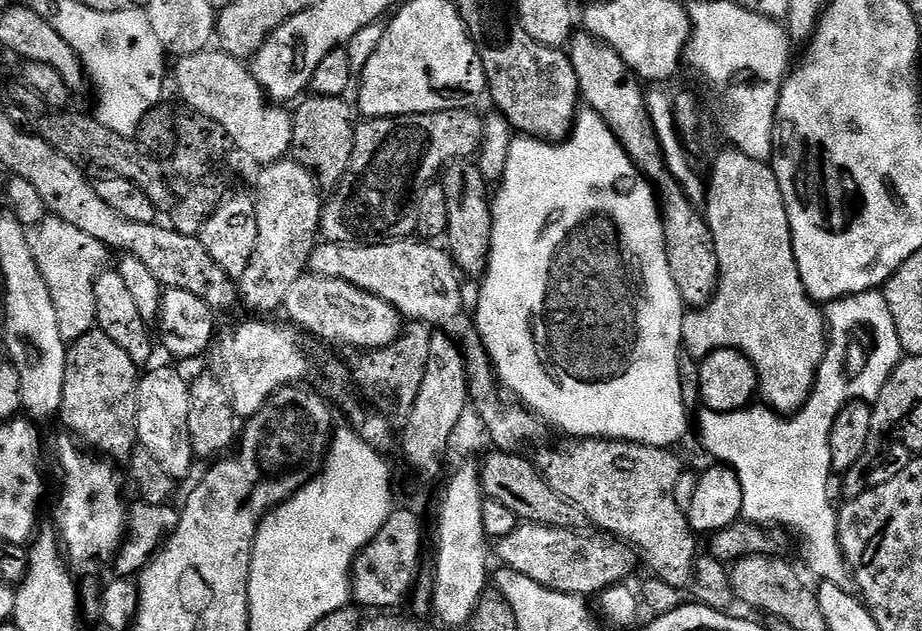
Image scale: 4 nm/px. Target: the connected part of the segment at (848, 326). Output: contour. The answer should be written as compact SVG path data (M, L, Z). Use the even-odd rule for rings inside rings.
M880 290L831 301L826 308L826 339L828 345L816 371L816 385L812 387L808 401L798 411L784 415L773 412L767 406L749 406L741 412L704 410L700 416L698 444L713 461L727 465L736 472L742 488L742 516L745 521L775 526L780 530L793 528L808 547L808 566L813 574L838 588L850 588L851 572L836 535L838 512L835 507L832 509L832 500L828 497L828 479L834 476L830 434L838 414L847 404L875 402L878 394L882 394L882 388L902 359L902 349L898 330L894 326L894 314L890 314L890 306Z

